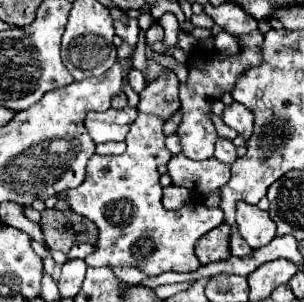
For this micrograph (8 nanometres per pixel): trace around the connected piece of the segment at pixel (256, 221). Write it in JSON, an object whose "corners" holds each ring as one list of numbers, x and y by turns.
{"corners":[[243,201,237,203,237,227,241,237,253,249,269,245,277,231,267,211,261,211,257,205,247,205]]}

